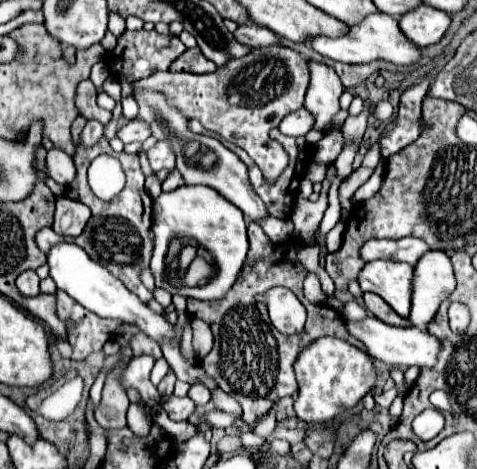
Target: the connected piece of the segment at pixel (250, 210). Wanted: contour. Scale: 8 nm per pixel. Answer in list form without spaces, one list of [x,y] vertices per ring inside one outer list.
[[[136,92],[136,102],[140,106],[140,118],[146,120],[152,128],[152,136],[156,136],[158,140],[168,140],[172,144],[174,152],[178,154],[176,168],[182,174],[186,184],[204,184],[204,186],[214,188],[226,200],[236,204],[250,222],[260,222],[270,216],[260,196],[254,192],[250,184],[246,164],[234,152],[230,152],[220,140],[212,136],[200,136],[200,134],[190,132],[188,120],[176,108],[170,108],[166,104],[166,98],[158,92]]]

